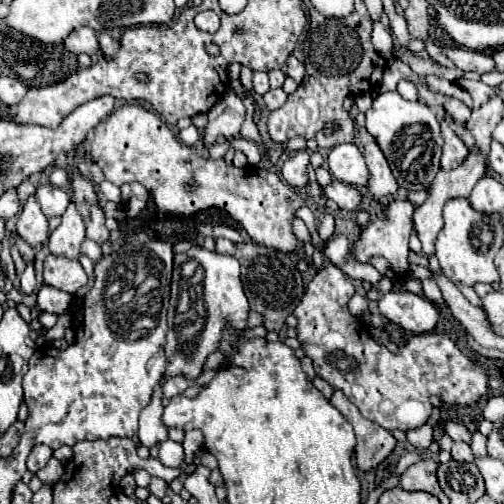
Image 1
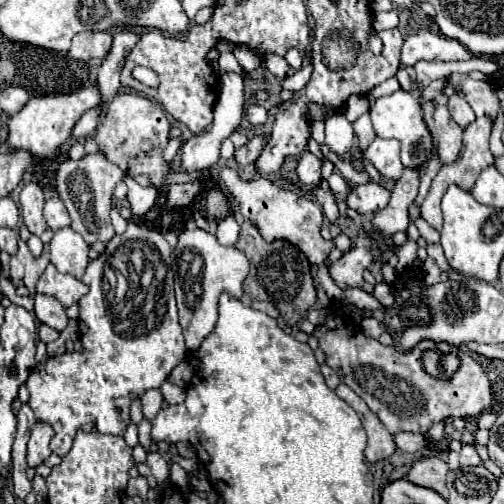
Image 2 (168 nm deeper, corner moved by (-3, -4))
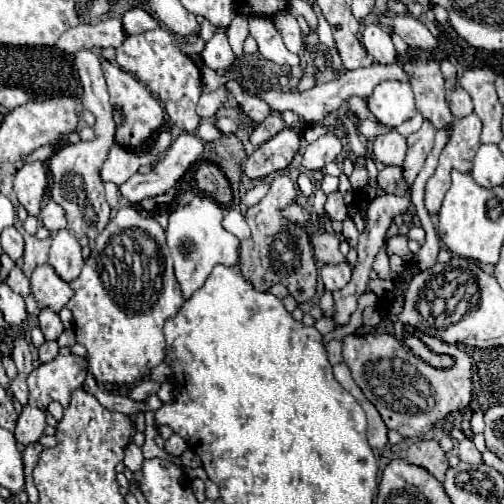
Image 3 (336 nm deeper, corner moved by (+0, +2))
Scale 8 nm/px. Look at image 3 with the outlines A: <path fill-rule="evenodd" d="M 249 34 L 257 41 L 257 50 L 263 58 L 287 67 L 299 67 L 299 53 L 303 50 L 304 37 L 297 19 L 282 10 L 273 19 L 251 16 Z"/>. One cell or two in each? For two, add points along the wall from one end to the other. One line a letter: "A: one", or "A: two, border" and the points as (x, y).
A: two, border (272, 19), (273, 26), (278, 31), (283, 44), (291, 52), (298, 55)

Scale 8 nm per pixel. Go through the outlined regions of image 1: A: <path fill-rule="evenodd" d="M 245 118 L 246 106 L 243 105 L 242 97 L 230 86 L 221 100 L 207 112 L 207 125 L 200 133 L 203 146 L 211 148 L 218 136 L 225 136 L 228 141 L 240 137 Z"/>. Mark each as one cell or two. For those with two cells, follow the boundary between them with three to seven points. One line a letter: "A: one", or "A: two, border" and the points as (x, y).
A: one

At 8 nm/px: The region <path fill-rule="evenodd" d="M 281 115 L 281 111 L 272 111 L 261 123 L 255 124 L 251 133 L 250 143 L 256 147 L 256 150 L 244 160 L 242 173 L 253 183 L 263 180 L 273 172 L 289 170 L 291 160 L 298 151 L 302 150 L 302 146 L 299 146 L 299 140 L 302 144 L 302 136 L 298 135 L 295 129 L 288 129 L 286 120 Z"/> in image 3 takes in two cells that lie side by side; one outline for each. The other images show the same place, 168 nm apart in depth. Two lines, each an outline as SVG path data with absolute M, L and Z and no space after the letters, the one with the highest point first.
M272 111L261 123L255 124L253 133L251 133L250 143L255 147L261 146L261 144L268 142L279 134L281 130L288 129L286 120L281 115L281 111Z
M283 129L268 142L256 147L255 152L244 160L242 173L253 183L263 180L269 174L289 170L295 154L302 150L302 136L294 129Z

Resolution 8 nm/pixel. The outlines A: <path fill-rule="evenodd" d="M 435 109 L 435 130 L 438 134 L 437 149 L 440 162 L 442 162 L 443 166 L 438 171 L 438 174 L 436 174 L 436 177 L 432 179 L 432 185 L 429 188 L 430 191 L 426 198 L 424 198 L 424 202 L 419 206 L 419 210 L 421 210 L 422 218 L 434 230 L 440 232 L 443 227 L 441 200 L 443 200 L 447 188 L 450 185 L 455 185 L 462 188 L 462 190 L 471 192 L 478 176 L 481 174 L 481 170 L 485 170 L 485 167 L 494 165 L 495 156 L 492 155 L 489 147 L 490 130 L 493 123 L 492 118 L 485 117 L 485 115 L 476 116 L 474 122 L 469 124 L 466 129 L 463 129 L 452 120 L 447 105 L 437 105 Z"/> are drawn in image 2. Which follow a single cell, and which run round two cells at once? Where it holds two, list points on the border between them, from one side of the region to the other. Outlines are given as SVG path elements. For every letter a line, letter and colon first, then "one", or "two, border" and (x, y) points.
A: two, border (464, 129), (462, 133), (462, 146), (458, 156), (453, 162), (443, 165)

